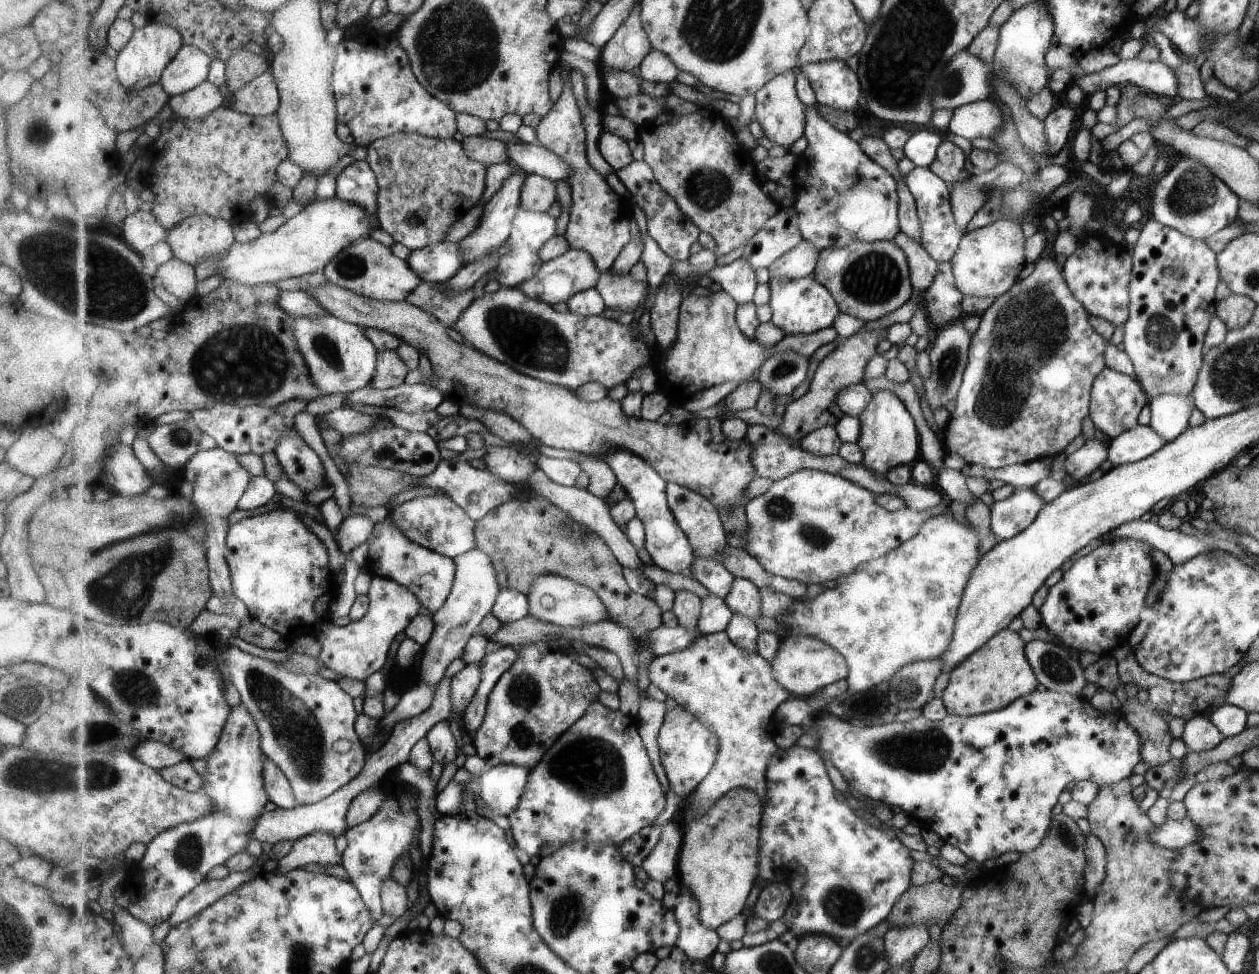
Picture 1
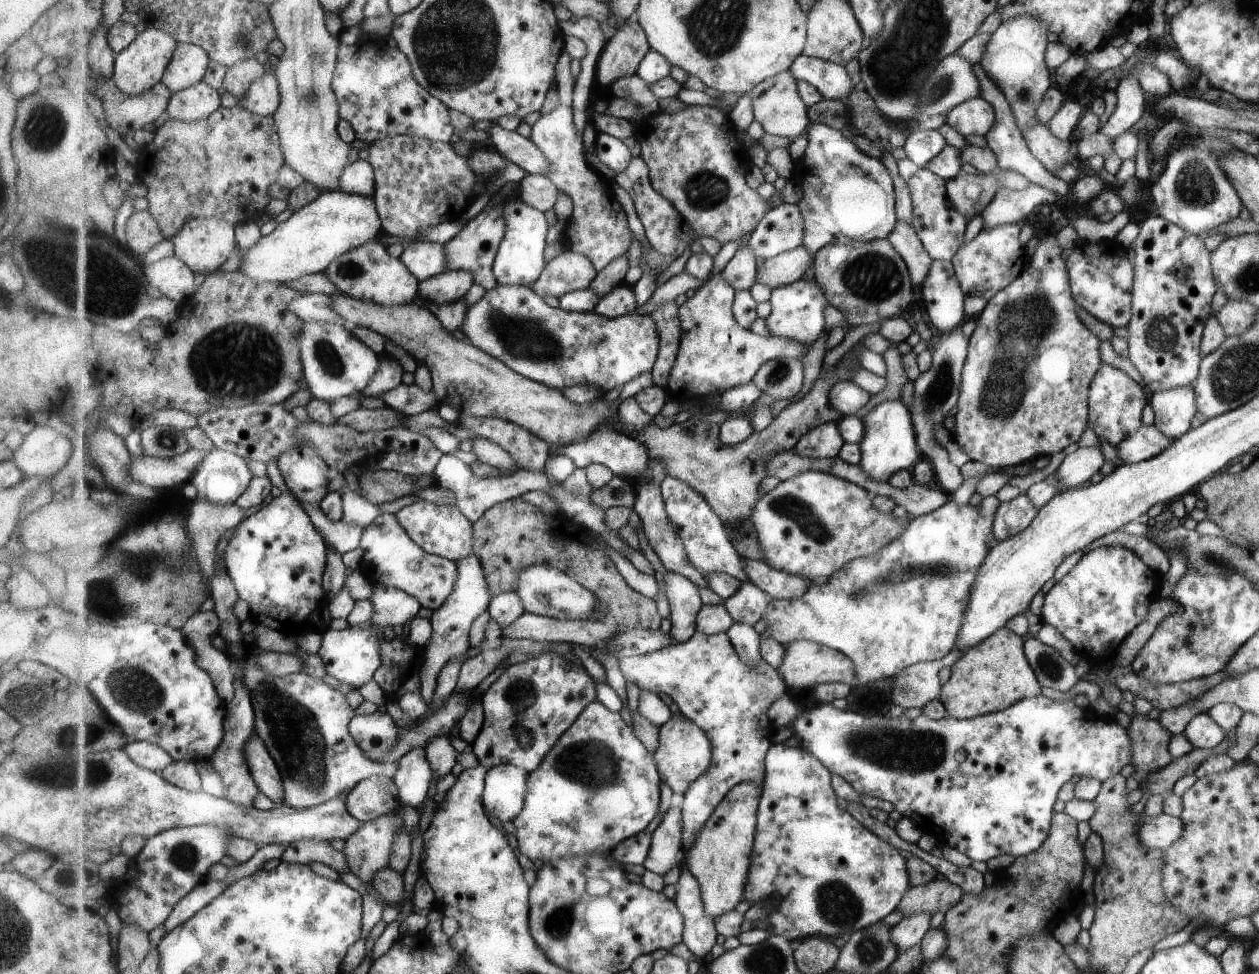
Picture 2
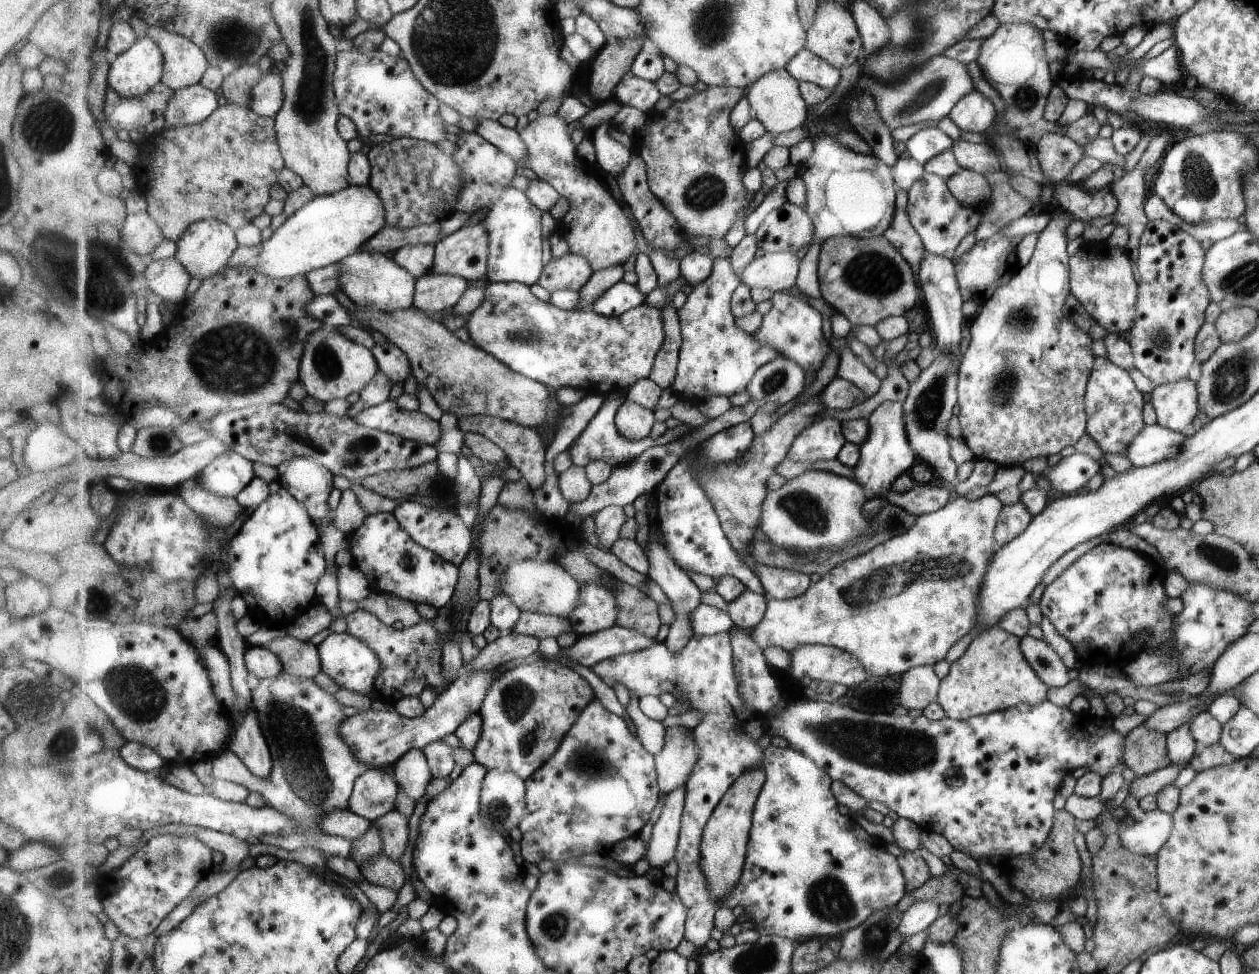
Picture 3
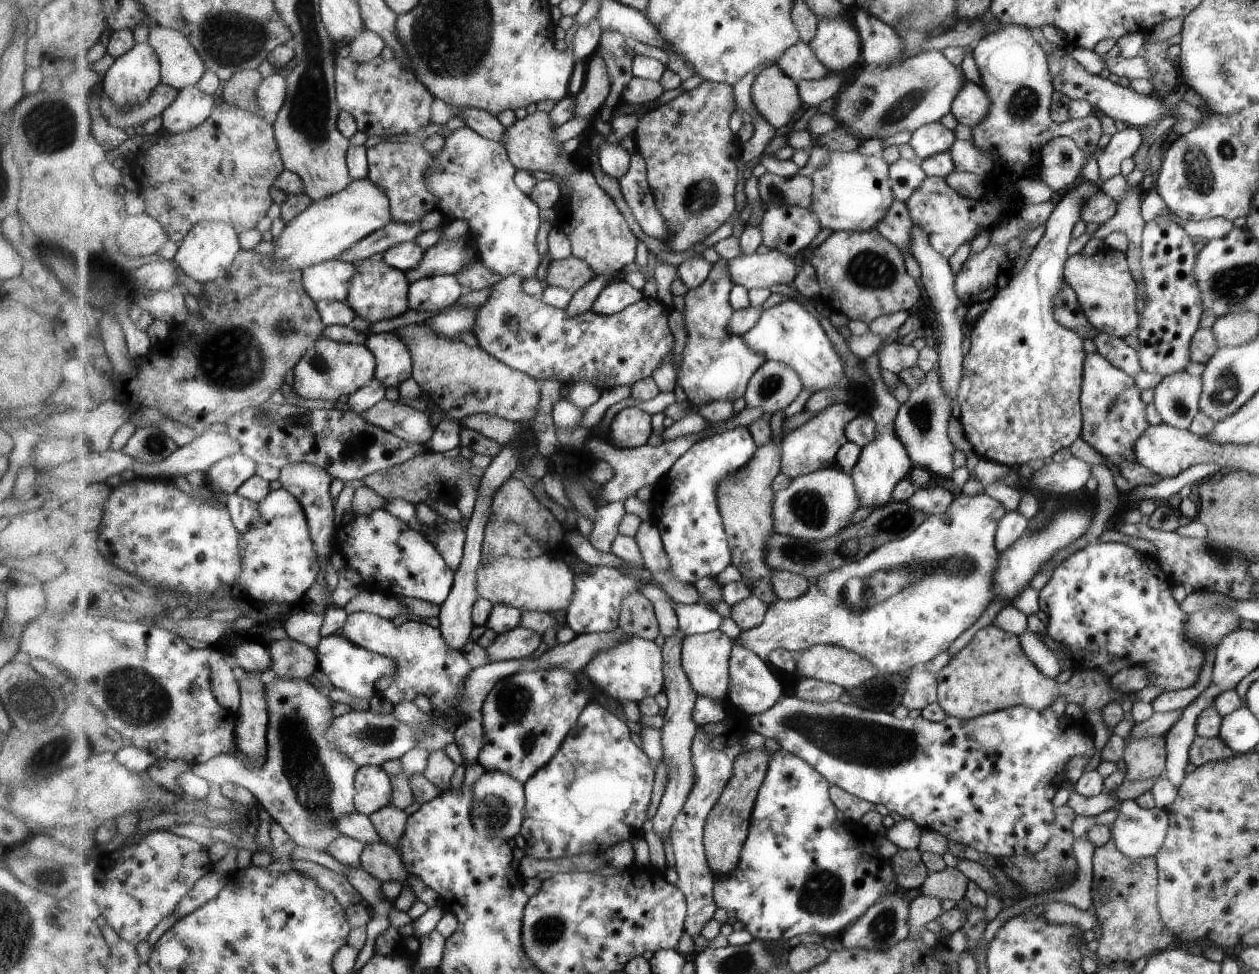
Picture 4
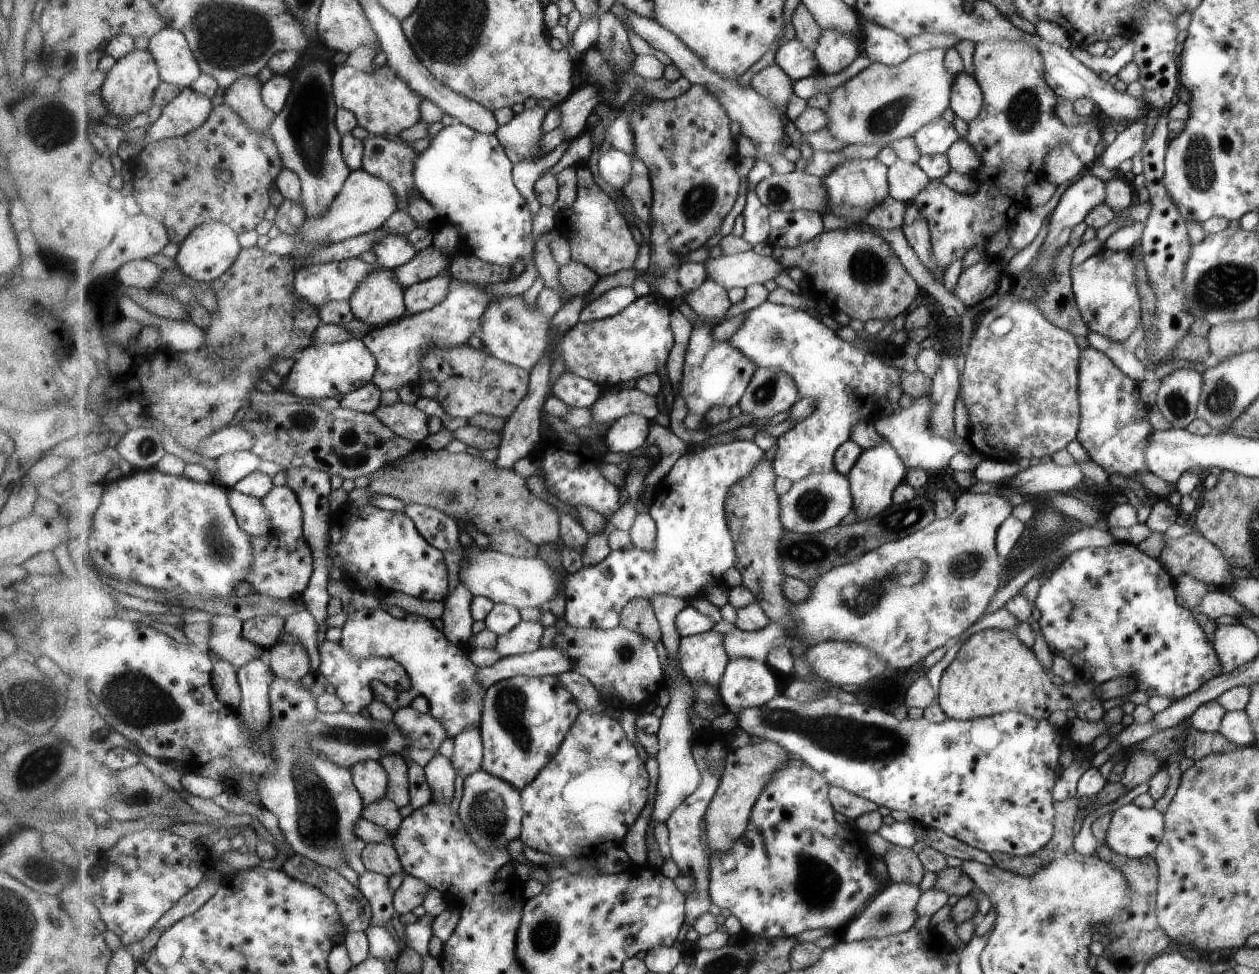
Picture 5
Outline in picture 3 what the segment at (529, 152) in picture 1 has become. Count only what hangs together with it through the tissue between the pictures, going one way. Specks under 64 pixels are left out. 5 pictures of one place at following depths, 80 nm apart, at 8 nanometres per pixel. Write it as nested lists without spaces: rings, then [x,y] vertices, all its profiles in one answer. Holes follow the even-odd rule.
[[[481,121],[477,133],[500,150],[503,150],[505,154],[509,154],[518,165],[519,162],[527,160],[527,156],[529,156],[529,146],[525,144],[525,140],[521,138],[519,132],[503,126],[500,121]]]

